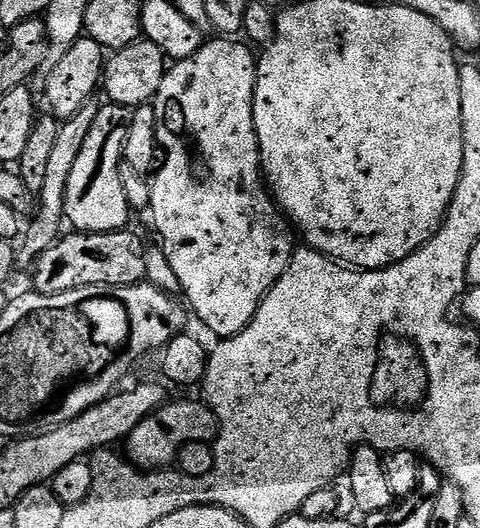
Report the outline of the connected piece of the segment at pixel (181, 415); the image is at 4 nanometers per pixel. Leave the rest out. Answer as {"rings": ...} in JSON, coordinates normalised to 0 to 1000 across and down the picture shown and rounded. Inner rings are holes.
{"rings":[[[379,756],[373,763],[360,759],[319,778],[283,813],[275,813],[271,830],[260,833],[260,860],[277,883],[304,896],[321,896],[327,884],[346,884],[365,875],[371,860],[394,839],[444,841],[454,828],[454,792],[427,761],[402,763],[396,756]]]}

